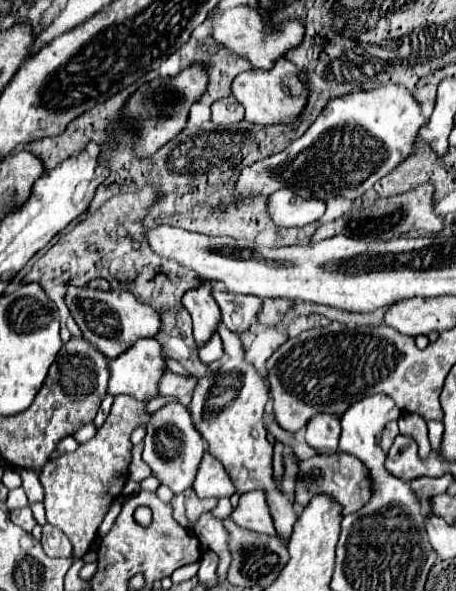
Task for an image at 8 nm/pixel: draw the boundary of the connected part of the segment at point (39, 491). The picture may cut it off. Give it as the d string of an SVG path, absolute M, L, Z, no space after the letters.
M17 469L17 473L21 475L23 479L23 489L29 497L29 503L35 503L35 501L43 501L43 487L37 479L37 473L31 471L31 469Z

